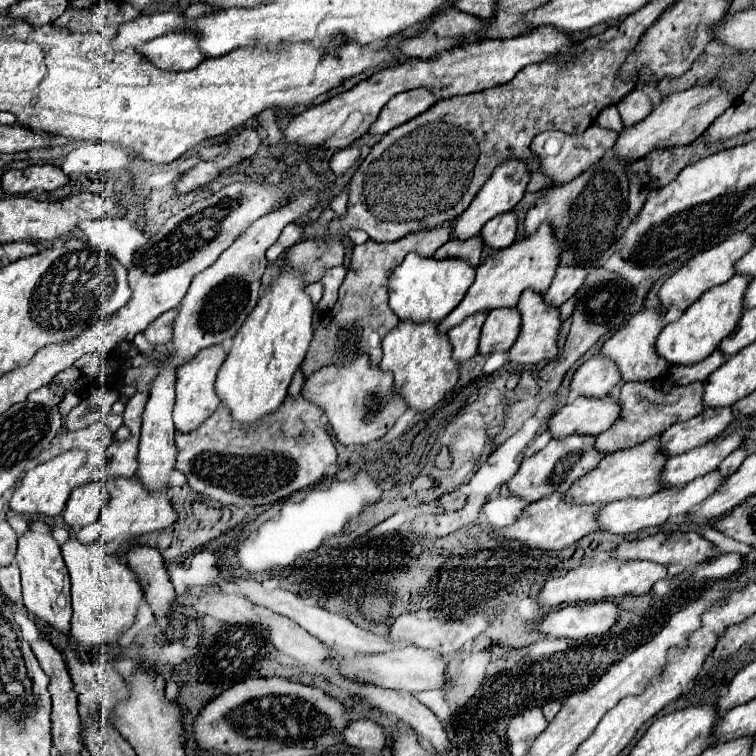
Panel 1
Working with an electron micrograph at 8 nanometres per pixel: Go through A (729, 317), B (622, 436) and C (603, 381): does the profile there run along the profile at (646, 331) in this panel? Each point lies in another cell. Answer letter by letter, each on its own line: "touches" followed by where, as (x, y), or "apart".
A: touches (655, 350)
B: touches (647, 380)
C: touches (613, 363)

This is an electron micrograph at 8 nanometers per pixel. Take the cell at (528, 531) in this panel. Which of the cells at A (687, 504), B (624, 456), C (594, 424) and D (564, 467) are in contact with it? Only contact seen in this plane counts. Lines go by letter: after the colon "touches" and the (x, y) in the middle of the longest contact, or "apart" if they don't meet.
A: touches (595, 518)
B: touches (579, 504)
C: apart
D: touches (546, 496)

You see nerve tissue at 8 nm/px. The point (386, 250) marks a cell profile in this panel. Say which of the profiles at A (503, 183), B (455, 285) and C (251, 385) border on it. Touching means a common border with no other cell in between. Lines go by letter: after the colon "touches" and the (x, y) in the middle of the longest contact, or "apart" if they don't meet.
A: touches (451, 230)
B: touches (391, 273)
C: touches (308, 347)

